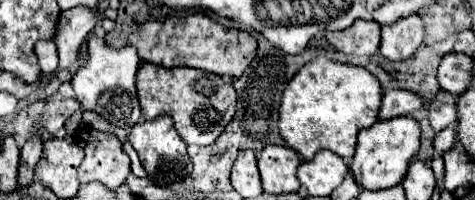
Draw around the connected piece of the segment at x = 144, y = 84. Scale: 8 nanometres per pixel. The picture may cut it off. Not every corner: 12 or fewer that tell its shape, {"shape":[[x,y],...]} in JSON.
{"shape":[[143,64],[145,120],[169,114],[181,140],[209,146],[231,122],[233,86],[193,68]]}

